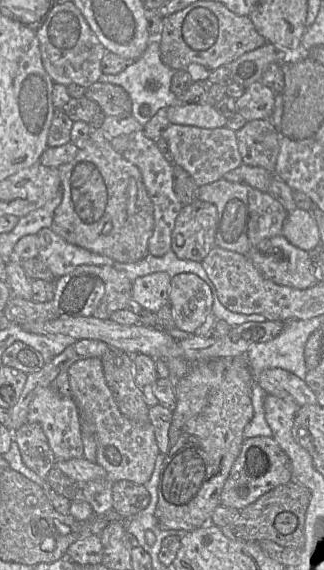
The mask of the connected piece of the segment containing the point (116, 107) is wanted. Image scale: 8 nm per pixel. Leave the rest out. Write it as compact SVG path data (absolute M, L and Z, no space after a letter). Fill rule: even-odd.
M98 81L86 88L84 96L97 103L106 116L127 118L132 114L132 100L118 85Z

